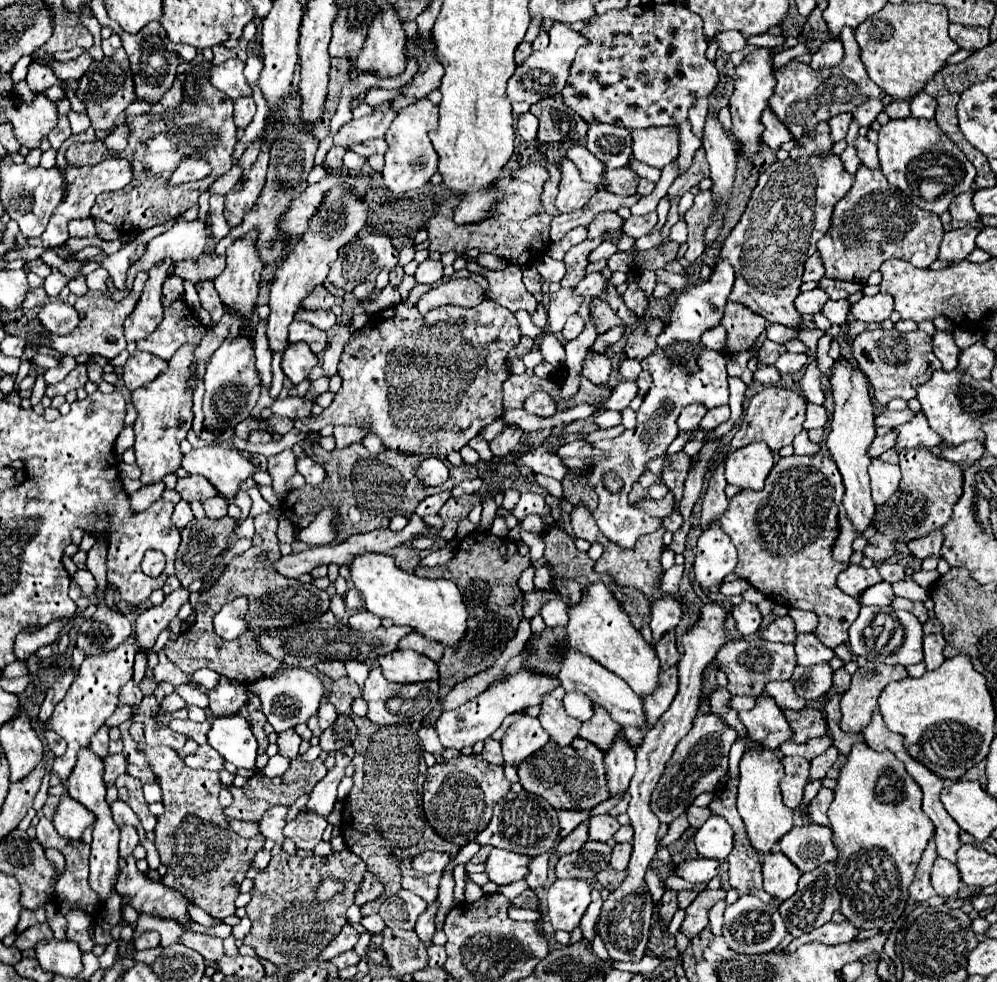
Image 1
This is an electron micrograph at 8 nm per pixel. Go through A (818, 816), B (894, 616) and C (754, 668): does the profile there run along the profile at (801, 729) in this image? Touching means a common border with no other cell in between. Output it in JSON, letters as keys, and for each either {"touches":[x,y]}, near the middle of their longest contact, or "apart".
{"A":"apart","B":"apart","C":"apart"}

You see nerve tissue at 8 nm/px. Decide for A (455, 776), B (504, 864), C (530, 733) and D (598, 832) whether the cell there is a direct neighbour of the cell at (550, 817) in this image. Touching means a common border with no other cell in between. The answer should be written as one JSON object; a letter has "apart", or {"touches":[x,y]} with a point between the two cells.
{"A":{"touches":[491,816]},"B":{"touches":[512,851]},"C":"apart","D":"apart"}

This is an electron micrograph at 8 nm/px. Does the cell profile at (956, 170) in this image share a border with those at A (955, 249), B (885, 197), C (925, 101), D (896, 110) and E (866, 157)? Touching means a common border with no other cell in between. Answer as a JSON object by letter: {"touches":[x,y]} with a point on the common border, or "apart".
{"A":"apart","B":{"touches":[907,195]},"C":{"touches":[921,117]},"D":{"touches":[901,118]},"E":{"touches":[878,156]}}

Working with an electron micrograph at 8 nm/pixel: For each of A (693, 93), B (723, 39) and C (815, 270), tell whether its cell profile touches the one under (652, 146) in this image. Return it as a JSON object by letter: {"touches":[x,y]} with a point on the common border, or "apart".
{"A":{"touches":[653,126]},"B":"apart","C":"apart"}

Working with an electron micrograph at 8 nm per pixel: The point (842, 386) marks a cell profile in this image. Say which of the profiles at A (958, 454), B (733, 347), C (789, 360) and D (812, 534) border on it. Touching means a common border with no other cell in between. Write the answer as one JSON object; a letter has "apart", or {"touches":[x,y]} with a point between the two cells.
{"A":"apart","B":"apart","C":"apart","D":{"touches":[840,474]}}

